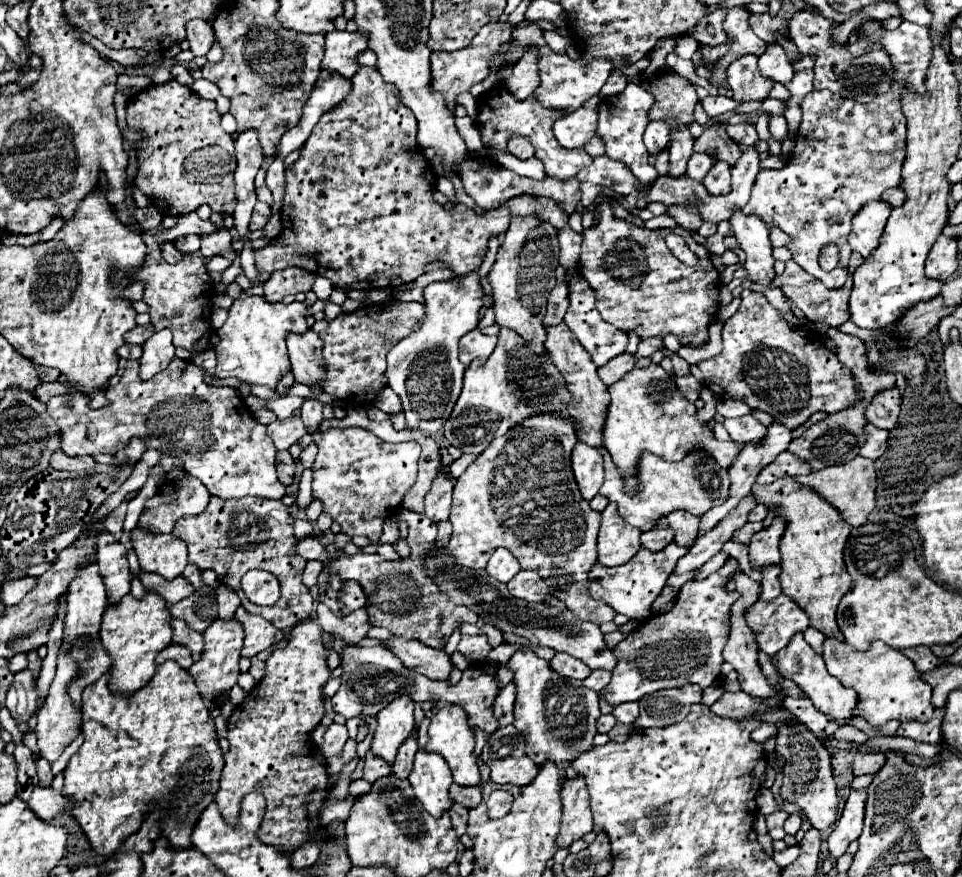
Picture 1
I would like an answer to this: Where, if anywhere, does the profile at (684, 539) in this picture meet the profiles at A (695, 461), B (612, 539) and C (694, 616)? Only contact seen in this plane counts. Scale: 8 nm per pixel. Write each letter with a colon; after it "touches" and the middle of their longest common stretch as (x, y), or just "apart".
A: touches (683, 510)
B: apart
C: apart

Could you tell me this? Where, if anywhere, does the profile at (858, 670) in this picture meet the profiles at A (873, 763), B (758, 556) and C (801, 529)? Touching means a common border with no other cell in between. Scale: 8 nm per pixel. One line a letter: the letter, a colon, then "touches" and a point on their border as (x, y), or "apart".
A: apart
B: apart
C: touches (836, 638)

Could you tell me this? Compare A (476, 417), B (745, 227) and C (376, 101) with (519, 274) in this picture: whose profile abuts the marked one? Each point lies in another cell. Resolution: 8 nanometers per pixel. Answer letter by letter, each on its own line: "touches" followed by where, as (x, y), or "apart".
A: touches (523, 341)
B: apart
C: touches (530, 216)

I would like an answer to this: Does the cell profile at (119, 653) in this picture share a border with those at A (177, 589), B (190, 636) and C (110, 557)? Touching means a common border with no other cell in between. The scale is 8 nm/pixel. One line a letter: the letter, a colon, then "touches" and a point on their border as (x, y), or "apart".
A: touches (159, 595)
B: touches (171, 630)
C: touches (120, 601)

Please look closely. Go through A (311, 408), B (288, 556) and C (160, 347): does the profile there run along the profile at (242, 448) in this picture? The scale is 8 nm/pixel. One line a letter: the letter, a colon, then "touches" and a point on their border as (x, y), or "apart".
A: apart
B: touches (245, 495)
C: touches (155, 374)

